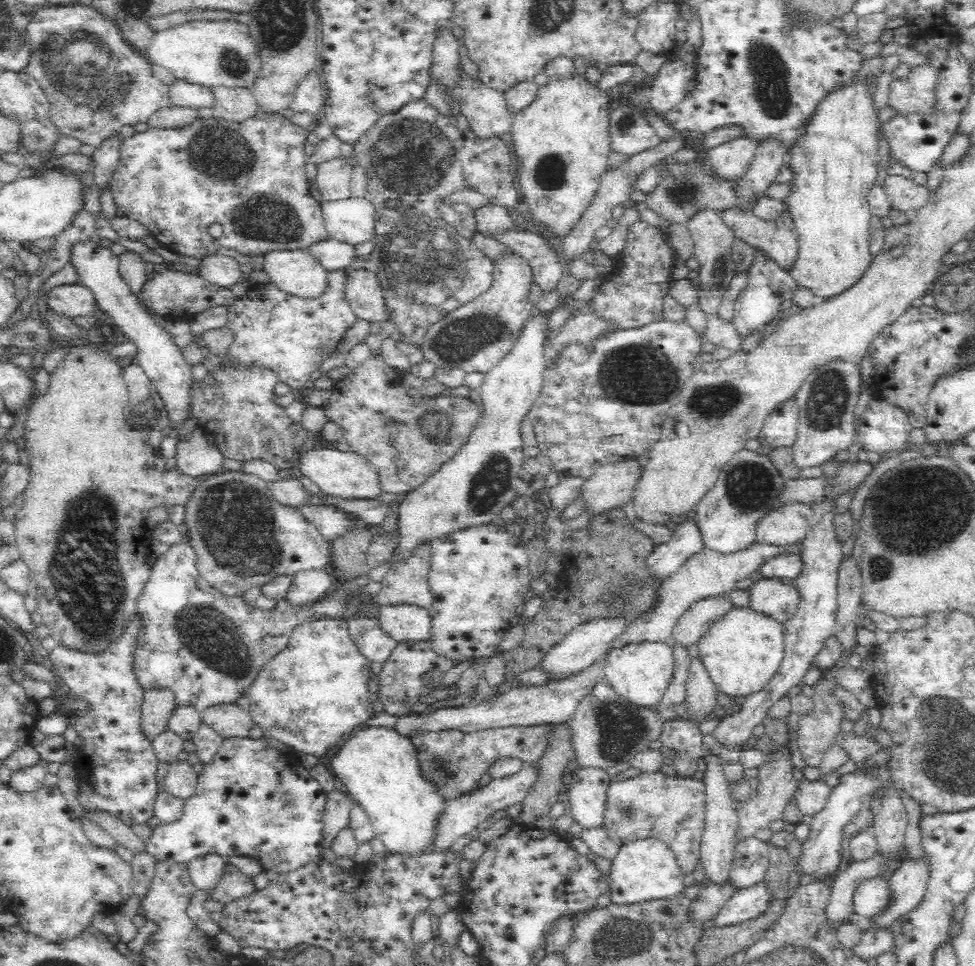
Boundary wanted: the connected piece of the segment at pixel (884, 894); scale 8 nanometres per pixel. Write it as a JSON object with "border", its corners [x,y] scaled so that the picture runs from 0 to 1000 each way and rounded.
{"border":[[[901,906],[880,913],[875,925],[875,945],[894,948],[903,945],[912,934],[910,912]]]}

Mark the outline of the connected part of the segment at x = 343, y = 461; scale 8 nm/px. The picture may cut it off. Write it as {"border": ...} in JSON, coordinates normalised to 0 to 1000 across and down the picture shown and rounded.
{"border":[[[334,460],[331,465],[306,466],[303,486],[310,493],[318,495],[328,507],[351,516],[384,516],[389,510],[387,489],[383,482],[361,467],[349,467],[343,461]]]}

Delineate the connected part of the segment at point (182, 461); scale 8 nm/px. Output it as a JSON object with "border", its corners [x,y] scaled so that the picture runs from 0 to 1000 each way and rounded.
{"border":[[[198,443],[195,453],[189,457],[187,461],[181,463],[179,474],[182,476],[182,486],[185,491],[197,495],[206,495],[212,492],[226,491],[232,487],[228,483],[230,480],[230,469],[222,460],[215,462],[211,447],[207,443]]]}

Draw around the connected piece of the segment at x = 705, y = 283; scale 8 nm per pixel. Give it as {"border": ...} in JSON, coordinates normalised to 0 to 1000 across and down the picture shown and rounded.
{"border":[[[723,214],[716,217],[706,229],[705,234],[712,247],[712,265],[718,271],[718,315],[725,325],[734,325],[742,303],[749,297],[753,285],[753,271],[749,266],[753,241],[737,224],[737,219]]]}

